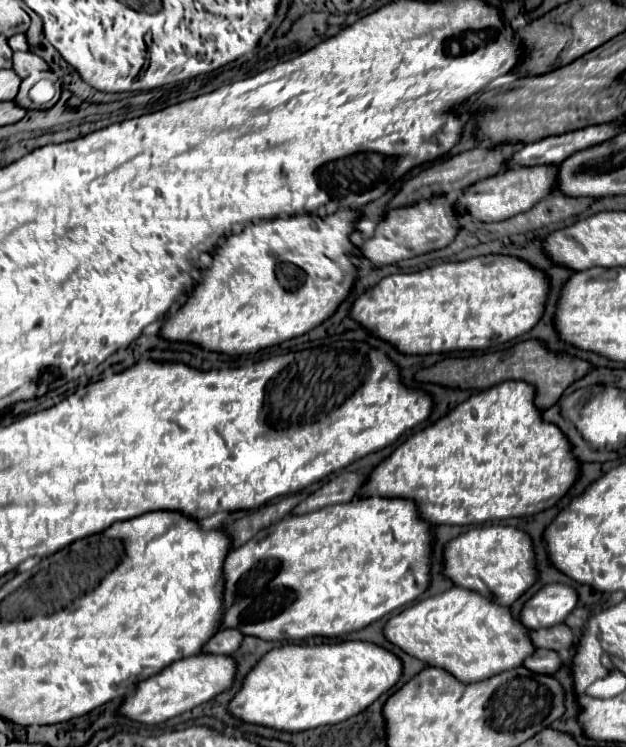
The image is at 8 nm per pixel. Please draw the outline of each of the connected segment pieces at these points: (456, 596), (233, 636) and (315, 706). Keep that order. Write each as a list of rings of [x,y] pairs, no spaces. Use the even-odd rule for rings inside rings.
[[[463,587],[427,597],[395,615],[385,625],[385,635],[403,651],[433,667],[447,669],[461,681],[483,681],[521,667],[523,661],[537,651],[531,629],[511,613],[511,607],[493,603]]]
[[[223,629],[217,631],[217,635],[213,635],[213,641],[209,641],[203,647],[203,653],[225,653],[231,655],[233,651],[237,651],[243,643],[243,633],[239,629]]]
[[[341,641],[341,643],[289,643],[271,649],[245,677],[241,691],[229,703],[229,711],[247,723],[273,727],[279,731],[303,731],[321,725],[341,723],[377,701],[403,677],[403,661],[389,649],[371,641]]]

